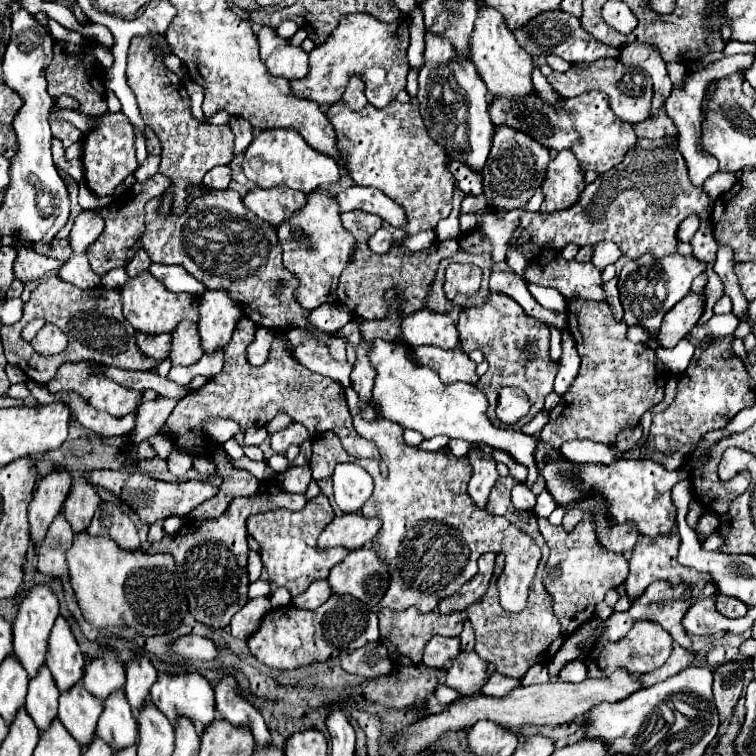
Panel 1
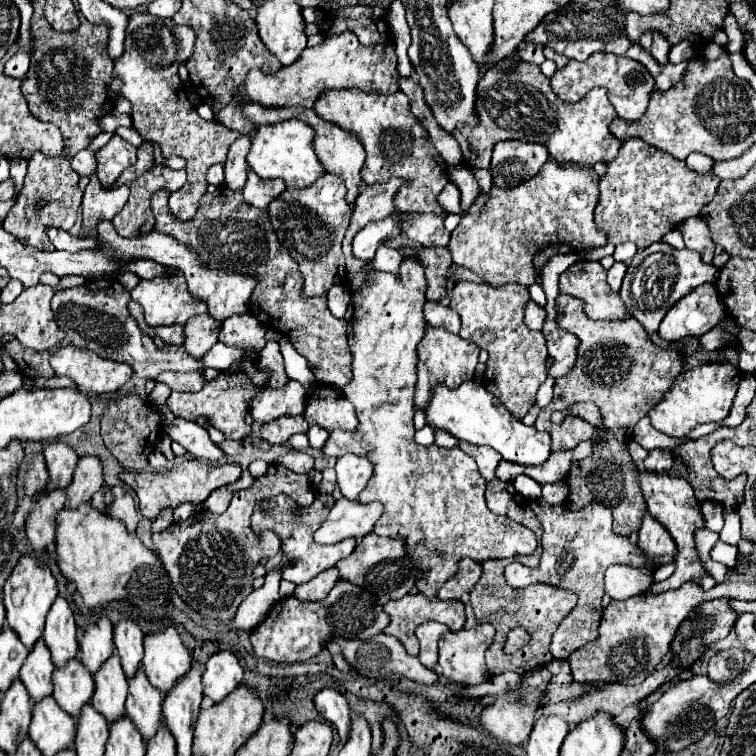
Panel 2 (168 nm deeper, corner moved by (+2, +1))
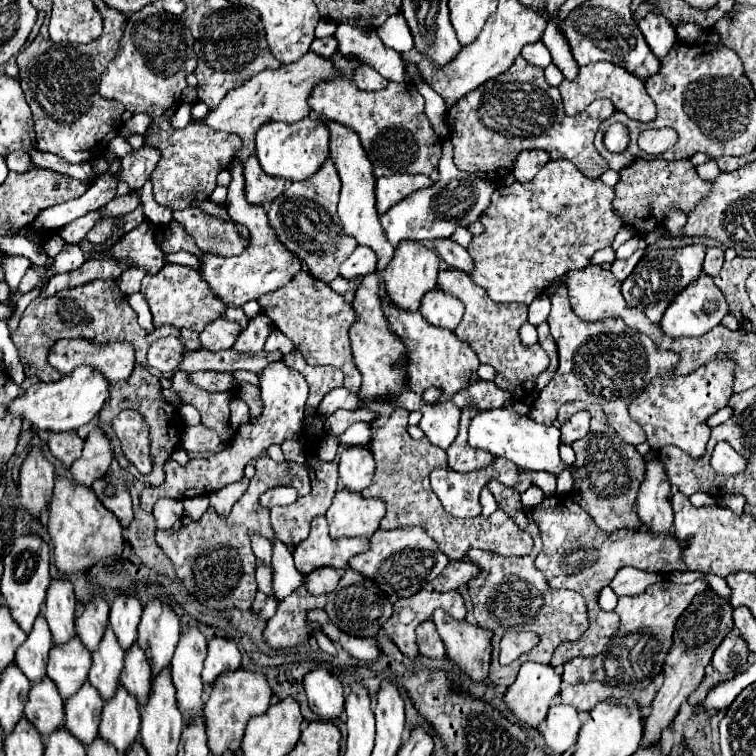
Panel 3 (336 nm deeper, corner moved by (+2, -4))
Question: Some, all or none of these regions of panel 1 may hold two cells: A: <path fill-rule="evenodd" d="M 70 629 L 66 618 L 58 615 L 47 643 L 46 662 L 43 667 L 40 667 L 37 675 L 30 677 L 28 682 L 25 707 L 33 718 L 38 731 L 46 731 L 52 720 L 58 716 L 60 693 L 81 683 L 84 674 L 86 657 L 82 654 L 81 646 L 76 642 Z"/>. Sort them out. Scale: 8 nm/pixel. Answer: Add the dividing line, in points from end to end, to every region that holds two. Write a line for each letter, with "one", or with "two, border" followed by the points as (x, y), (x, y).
A: two, border (45, 663), (53, 678), (60, 692)

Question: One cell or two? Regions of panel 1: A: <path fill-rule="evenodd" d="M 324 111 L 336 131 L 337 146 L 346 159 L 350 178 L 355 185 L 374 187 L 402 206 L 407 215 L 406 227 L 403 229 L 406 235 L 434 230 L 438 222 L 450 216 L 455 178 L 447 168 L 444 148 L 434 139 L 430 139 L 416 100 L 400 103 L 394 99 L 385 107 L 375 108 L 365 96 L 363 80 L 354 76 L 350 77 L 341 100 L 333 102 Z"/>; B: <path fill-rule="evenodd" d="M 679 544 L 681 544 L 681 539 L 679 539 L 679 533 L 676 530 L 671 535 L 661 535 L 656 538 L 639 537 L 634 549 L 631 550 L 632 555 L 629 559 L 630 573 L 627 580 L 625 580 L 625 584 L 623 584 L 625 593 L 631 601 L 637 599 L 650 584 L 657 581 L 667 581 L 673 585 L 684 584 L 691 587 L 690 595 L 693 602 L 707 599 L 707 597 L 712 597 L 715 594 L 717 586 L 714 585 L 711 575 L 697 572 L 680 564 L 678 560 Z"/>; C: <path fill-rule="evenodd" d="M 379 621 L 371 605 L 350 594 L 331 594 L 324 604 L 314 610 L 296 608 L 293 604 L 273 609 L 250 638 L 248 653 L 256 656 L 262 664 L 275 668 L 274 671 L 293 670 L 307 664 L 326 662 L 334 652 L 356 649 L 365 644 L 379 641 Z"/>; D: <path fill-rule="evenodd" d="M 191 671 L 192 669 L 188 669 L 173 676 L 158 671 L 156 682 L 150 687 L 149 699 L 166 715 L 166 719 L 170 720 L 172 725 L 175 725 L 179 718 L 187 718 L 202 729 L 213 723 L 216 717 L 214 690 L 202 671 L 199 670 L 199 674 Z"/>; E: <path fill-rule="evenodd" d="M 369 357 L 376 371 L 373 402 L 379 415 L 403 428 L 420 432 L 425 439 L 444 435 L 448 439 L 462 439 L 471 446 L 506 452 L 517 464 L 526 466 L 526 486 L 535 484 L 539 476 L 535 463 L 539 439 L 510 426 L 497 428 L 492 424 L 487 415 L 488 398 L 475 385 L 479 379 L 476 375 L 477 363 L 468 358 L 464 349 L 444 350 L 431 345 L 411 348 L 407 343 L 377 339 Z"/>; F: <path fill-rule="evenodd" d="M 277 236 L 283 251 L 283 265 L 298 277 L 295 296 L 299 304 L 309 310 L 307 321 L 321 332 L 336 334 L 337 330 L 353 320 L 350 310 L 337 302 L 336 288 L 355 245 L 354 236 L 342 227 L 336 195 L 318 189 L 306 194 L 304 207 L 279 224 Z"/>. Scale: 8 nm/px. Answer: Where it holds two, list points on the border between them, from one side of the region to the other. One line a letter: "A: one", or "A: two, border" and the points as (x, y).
A: two, border (341, 100), (354, 110), (360, 109), (366, 103), (368, 104)
B: one
C: one
D: one
E: two, border (412, 348), (410, 355), (413, 360), (433, 369), (446, 383), (465, 381), (474, 384)
F: two, border (337, 302), (322, 303), (309, 311)

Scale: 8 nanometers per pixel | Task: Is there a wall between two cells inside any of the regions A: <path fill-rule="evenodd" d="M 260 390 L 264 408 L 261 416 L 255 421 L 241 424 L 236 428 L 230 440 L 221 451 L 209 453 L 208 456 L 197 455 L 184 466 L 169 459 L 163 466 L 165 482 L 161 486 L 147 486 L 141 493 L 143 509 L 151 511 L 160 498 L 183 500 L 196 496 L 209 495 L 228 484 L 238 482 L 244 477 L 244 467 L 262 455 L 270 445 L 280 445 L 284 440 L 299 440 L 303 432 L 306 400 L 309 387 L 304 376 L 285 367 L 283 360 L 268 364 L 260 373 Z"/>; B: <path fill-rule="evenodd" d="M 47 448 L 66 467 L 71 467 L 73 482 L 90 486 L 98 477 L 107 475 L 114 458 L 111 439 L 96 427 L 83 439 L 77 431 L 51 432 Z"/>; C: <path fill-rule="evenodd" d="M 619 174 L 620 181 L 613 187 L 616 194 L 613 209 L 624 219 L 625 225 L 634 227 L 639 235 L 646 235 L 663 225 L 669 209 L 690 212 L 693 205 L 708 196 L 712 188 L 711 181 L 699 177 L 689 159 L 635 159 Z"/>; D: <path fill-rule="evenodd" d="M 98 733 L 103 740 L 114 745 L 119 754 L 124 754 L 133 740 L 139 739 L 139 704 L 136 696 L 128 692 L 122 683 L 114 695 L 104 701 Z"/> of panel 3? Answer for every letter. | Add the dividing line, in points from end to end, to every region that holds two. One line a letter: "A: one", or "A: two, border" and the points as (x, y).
A: one
B: two, border (85, 439), (81, 453), (71, 466)
C: one
D: one

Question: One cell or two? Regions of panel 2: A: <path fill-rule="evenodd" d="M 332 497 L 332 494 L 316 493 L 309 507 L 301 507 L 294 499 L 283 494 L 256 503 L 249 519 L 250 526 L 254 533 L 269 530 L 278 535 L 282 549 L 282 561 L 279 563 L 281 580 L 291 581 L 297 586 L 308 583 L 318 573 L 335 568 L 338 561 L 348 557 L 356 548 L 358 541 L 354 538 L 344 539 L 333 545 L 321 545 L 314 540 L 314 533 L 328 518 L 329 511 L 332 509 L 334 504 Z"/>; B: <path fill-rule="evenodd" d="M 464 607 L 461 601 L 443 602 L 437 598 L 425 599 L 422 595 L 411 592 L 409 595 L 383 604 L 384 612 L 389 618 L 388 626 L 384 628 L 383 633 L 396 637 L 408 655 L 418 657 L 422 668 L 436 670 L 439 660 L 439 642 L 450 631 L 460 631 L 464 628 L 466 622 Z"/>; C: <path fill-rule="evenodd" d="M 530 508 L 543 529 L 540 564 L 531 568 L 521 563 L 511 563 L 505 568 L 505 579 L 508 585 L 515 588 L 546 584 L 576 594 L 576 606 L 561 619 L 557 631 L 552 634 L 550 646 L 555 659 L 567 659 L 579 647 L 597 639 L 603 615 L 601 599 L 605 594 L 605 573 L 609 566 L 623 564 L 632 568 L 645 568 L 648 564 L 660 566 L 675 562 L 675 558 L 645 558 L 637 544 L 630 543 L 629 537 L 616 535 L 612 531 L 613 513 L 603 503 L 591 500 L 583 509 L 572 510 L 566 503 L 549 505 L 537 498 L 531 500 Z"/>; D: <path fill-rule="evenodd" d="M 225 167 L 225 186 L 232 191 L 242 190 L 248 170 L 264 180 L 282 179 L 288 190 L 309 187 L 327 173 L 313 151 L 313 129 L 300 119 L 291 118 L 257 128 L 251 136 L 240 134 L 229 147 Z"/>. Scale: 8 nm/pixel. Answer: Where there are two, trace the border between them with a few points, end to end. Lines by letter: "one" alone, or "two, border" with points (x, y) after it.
A: one
B: two, border (450, 630), (442, 622), (429, 619), (422, 622), (414, 631), (418, 641), (417, 655)
C: one
D: two, border (251, 136), (250, 146), (245, 157), (249, 169)

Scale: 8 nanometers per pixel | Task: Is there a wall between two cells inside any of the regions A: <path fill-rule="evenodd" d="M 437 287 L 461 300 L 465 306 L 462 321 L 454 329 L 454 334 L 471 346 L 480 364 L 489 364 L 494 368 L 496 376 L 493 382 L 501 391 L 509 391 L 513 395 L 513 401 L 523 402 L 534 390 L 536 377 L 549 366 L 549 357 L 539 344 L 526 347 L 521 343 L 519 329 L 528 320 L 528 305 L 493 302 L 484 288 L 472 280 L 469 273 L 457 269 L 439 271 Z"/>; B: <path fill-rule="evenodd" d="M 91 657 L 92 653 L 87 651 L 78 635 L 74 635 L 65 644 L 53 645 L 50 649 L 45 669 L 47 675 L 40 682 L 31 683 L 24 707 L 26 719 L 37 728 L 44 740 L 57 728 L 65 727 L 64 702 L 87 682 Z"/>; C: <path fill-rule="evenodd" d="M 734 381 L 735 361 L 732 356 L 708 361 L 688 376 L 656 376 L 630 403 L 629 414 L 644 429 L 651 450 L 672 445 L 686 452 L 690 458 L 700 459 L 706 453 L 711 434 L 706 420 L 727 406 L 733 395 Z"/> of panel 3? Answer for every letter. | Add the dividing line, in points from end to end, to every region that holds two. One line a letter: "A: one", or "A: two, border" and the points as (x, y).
A: one
B: two, border (46, 675), (53, 681), (59, 695), (64, 700)
C: one

